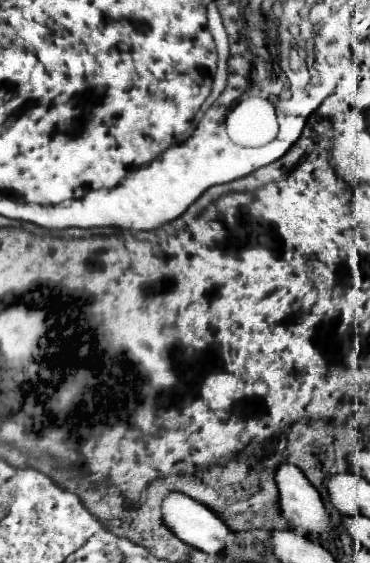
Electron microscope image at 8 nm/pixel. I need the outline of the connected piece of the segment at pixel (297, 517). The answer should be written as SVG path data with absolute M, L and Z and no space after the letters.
M284 463L276 469L274 477L280 495L280 507L290 527L296 533L308 537L322 539L324 535L328 535L330 523L322 497L316 487L304 477L304 473L298 467Z

